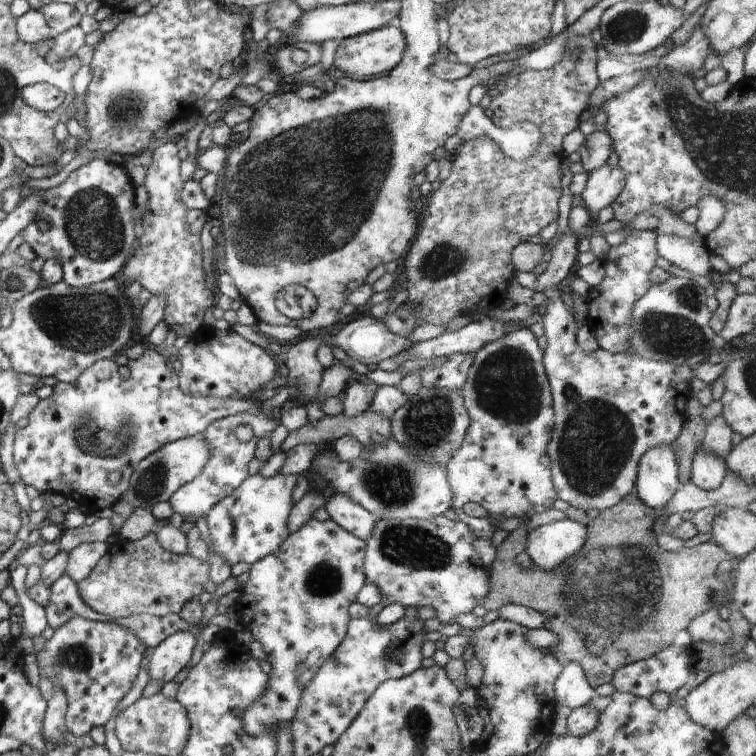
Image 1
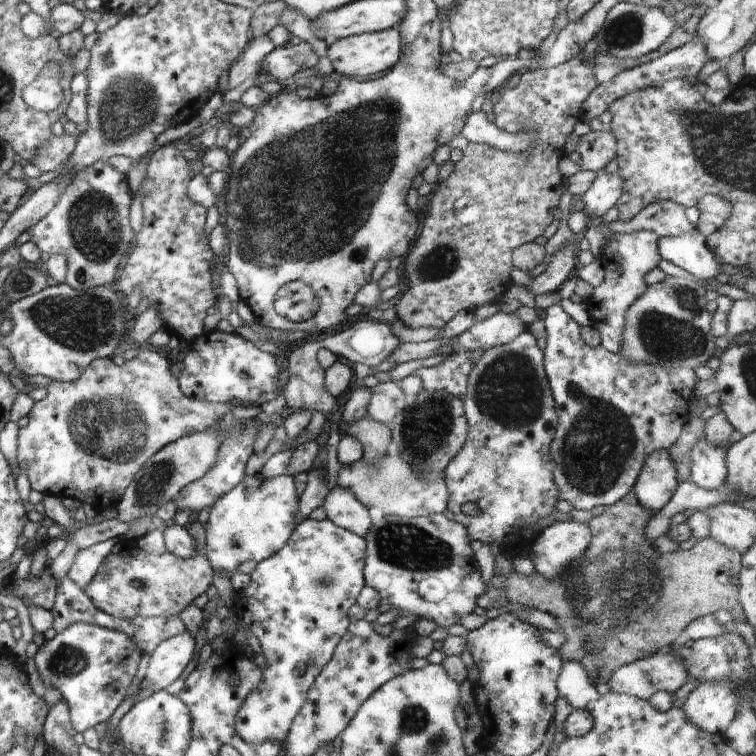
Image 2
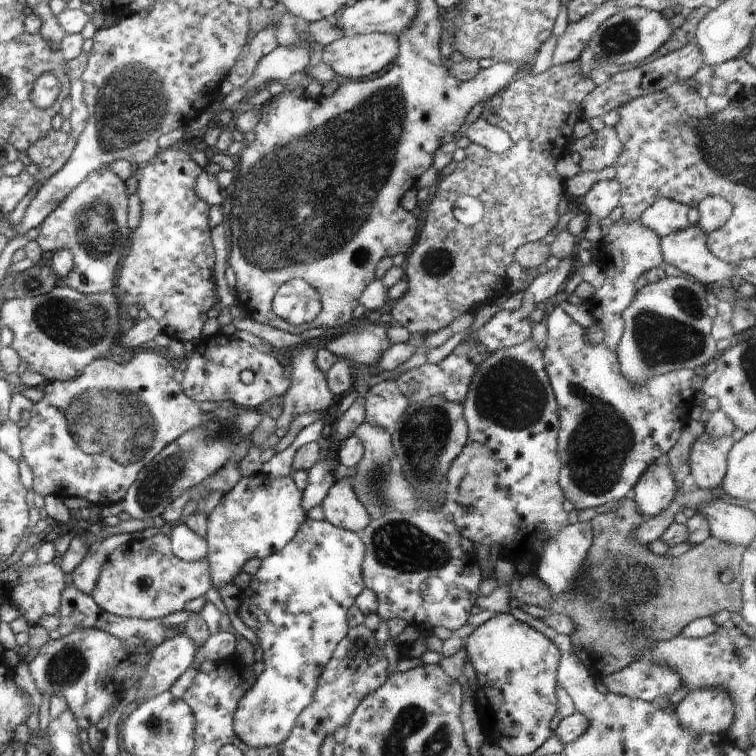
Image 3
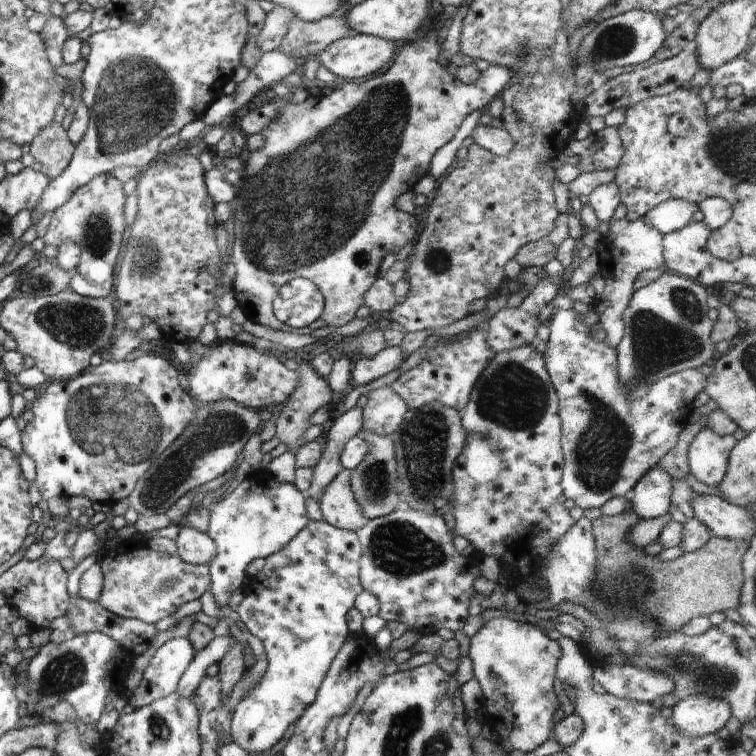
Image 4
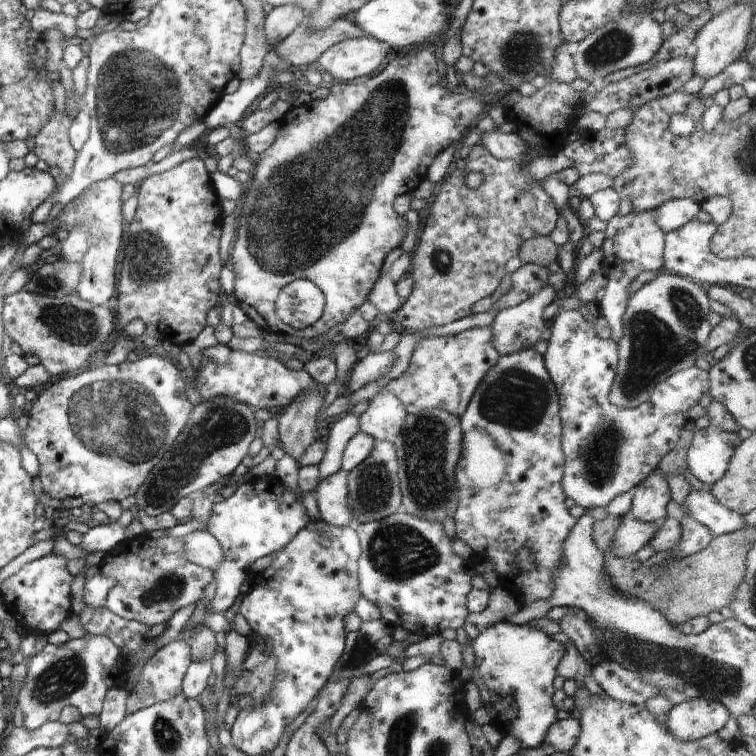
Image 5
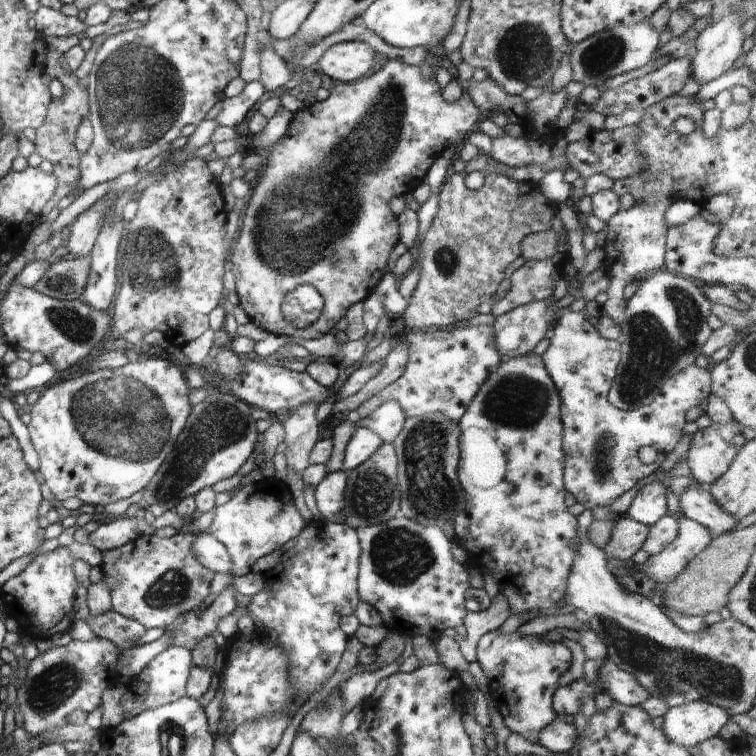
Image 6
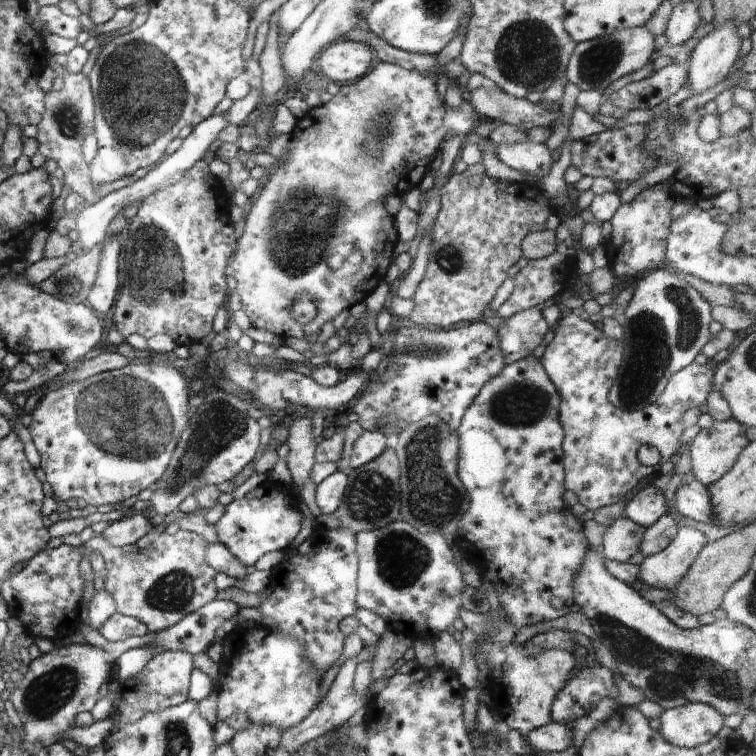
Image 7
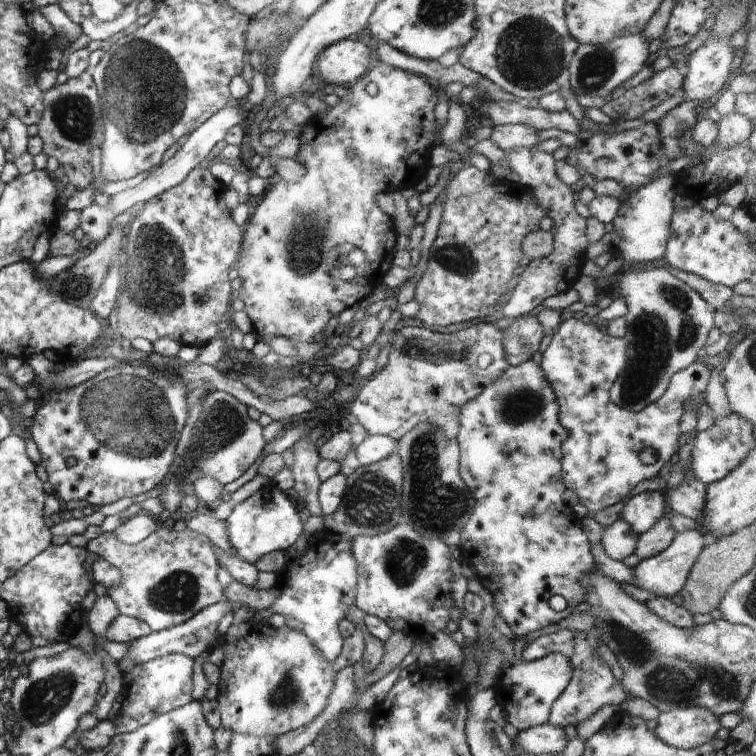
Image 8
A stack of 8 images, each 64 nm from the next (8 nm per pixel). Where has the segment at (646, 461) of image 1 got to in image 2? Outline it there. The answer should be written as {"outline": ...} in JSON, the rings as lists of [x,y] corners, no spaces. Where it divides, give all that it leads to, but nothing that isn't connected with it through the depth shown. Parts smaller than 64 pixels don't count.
{"outline":[[[661,449],[645,459],[633,490],[640,505],[658,512],[670,501],[678,484],[674,462],[668,450]]]}

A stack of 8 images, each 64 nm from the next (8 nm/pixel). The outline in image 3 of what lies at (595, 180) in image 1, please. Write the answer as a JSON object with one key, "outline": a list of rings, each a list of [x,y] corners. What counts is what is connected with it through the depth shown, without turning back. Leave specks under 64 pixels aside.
{"outline":[[[616,178],[601,179],[596,182],[590,191],[582,198],[587,214],[596,219],[609,217],[614,208],[619,206],[622,188]]]}

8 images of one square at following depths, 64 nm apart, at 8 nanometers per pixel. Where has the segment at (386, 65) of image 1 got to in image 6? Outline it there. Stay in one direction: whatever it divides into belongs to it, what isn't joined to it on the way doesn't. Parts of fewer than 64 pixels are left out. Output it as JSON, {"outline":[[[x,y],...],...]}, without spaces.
{"outline":[[[347,41],[328,48],[320,61],[319,68],[337,82],[352,82],[366,76],[375,65],[376,52],[364,42]]]}

